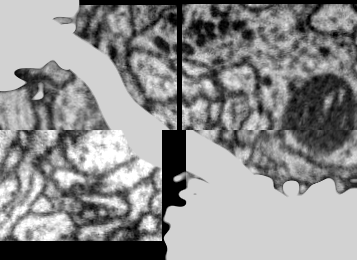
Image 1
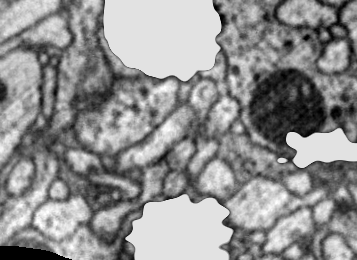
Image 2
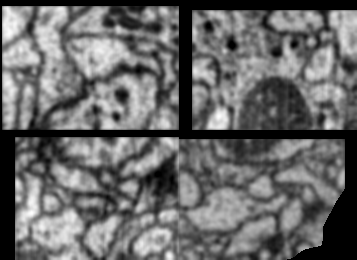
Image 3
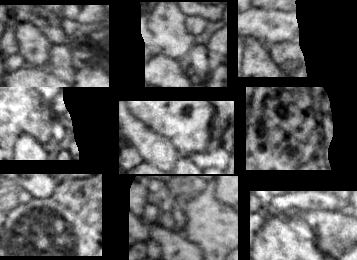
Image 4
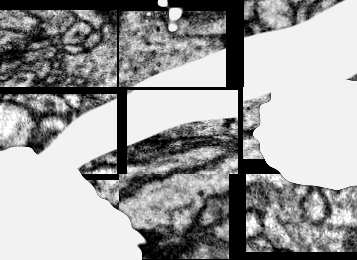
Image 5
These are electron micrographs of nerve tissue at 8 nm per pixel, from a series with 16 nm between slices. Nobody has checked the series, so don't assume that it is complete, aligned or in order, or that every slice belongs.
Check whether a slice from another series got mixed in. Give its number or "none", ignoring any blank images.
5

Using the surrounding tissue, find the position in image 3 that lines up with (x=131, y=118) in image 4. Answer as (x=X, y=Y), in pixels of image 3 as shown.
(x=146, y=156)

